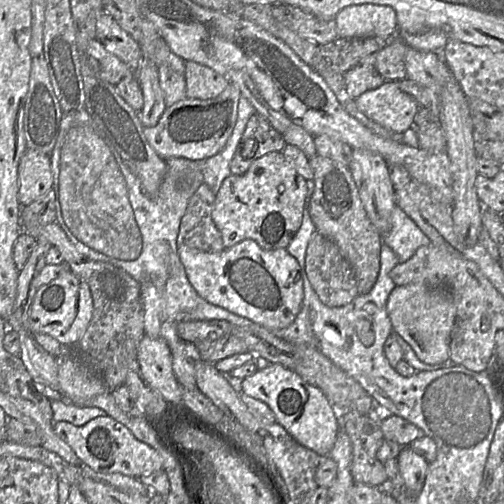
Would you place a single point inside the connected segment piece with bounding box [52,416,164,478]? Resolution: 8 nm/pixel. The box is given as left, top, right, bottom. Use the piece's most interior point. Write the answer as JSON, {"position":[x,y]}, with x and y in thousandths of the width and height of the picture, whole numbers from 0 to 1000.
{"position":[204,881]}

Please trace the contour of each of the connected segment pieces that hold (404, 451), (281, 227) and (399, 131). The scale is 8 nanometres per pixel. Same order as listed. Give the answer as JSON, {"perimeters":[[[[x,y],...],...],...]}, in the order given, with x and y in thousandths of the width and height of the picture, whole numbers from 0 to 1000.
{"perimeters":[[[[798,885],[790,907],[792,937],[808,964],[808,980],[825,988],[841,962],[851,919],[813,885]]],[[[558,300],[508,315],[484,345],[452,349],[429,379],[421,419],[446,494],[496,474],[526,496],[569,496],[597,450],[609,377],[609,357]]],[[[766,159],[756,171],[716,187],[704,202],[712,220],[786,268],[798,268],[823,250],[821,232],[829,220],[829,202],[821,190],[798,181],[784,161]]]]}

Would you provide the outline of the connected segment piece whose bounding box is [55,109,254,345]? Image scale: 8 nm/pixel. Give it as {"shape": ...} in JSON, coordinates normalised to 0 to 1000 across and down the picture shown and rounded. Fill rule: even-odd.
{"shape":[[[173,218],[127,224],[121,254],[129,280],[119,298],[117,365],[113,379],[109,379],[111,442],[169,510],[187,518],[214,520],[240,532],[276,563],[290,665],[321,673],[333,685],[355,685],[355,681],[365,679],[351,661],[357,639],[444,635],[460,647],[490,649],[502,645],[502,637],[462,623],[401,591],[375,560],[353,504],[357,440],[377,393],[403,365],[405,317],[381,317],[389,321],[385,361],[373,379],[363,379],[361,385],[351,387],[351,393],[312,395],[312,389],[298,391],[280,377],[280,387],[294,399],[258,403],[248,353],[206,282],[216,284],[220,292],[222,284],[194,254]]]}

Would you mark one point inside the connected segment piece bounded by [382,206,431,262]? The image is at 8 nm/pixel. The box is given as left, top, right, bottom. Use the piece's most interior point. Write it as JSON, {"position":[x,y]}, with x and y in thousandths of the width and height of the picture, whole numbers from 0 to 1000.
{"position":[802,470]}

